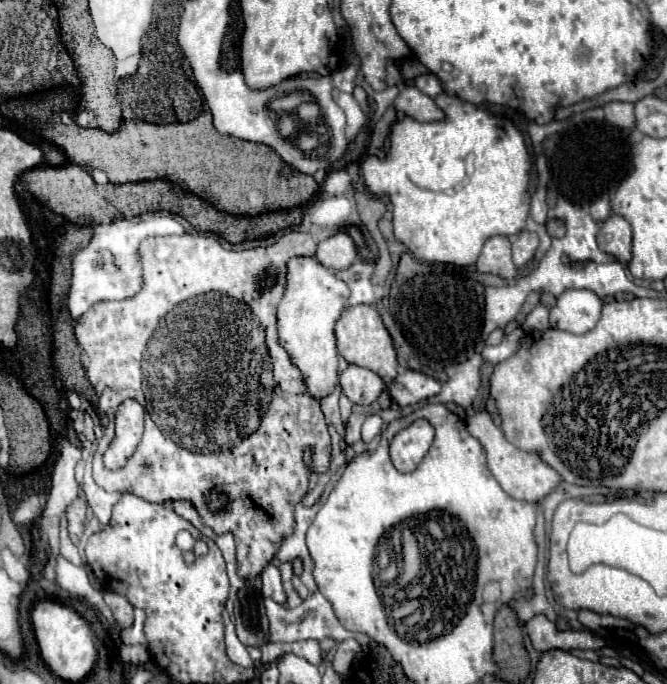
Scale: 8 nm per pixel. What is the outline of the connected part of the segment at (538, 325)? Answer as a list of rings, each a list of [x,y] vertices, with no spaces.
[[[537,305],[525,319],[525,323],[521,325],[521,329],[525,333],[533,333],[533,331],[545,331],[549,327],[549,309],[545,305]]]

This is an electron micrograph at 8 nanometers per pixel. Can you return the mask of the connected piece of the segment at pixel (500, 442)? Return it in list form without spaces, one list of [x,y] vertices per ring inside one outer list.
[[[477,411],[473,413],[471,417],[467,417],[467,429],[473,437],[477,437],[483,447],[485,447],[485,453],[487,453],[487,465],[489,465],[489,471],[493,473],[493,477],[497,479],[497,483],[515,499],[523,499],[523,501],[533,501],[537,503],[539,499],[543,499],[545,495],[549,495],[557,483],[561,481],[559,473],[547,465],[537,453],[527,453],[527,451],[521,451],[519,447],[515,447],[513,443],[509,443],[501,431],[501,427],[495,425],[493,417],[489,411]]]

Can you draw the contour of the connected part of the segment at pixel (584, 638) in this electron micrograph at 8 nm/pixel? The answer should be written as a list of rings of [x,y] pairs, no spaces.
[[[535,615],[527,625],[527,635],[531,637],[531,643],[537,651],[549,651],[549,649],[561,649],[561,651],[571,651],[571,649],[601,649],[605,641],[597,637],[591,631],[557,631],[555,623],[549,621],[543,615]]]

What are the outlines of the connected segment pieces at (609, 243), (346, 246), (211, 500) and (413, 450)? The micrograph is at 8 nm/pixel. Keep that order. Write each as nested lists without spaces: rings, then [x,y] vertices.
[[[613,213],[609,219],[601,223],[597,243],[605,253],[617,257],[619,263],[627,265],[631,261],[631,243],[633,243],[633,229],[629,221]]]
[[[339,231],[317,245],[317,259],[327,269],[347,269],[357,259],[357,247],[345,231]]]
[[[211,489],[211,491],[207,493],[207,507],[209,507],[213,513],[227,509],[227,505],[229,505],[229,497],[227,497],[223,491]]]
[[[417,421],[407,431],[397,433],[391,441],[391,461],[395,469],[401,473],[415,471],[433,443],[433,433],[427,421]]]

